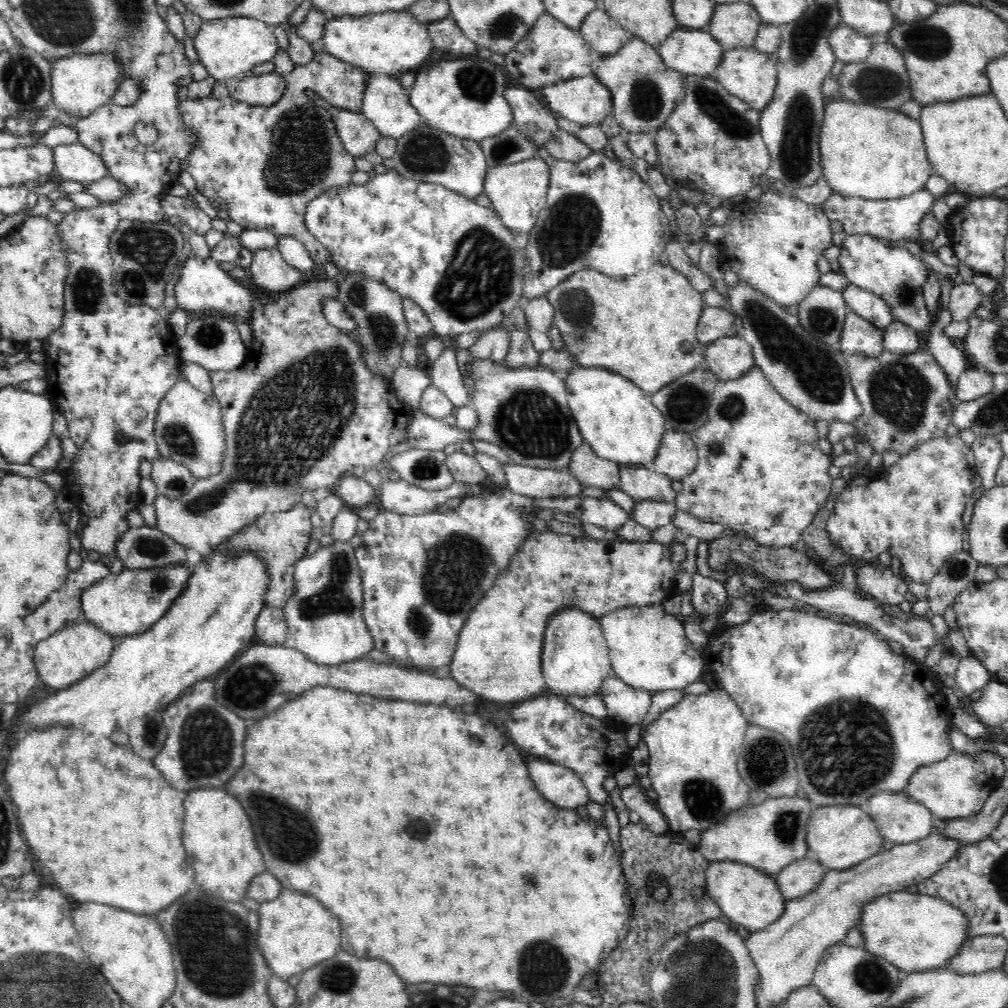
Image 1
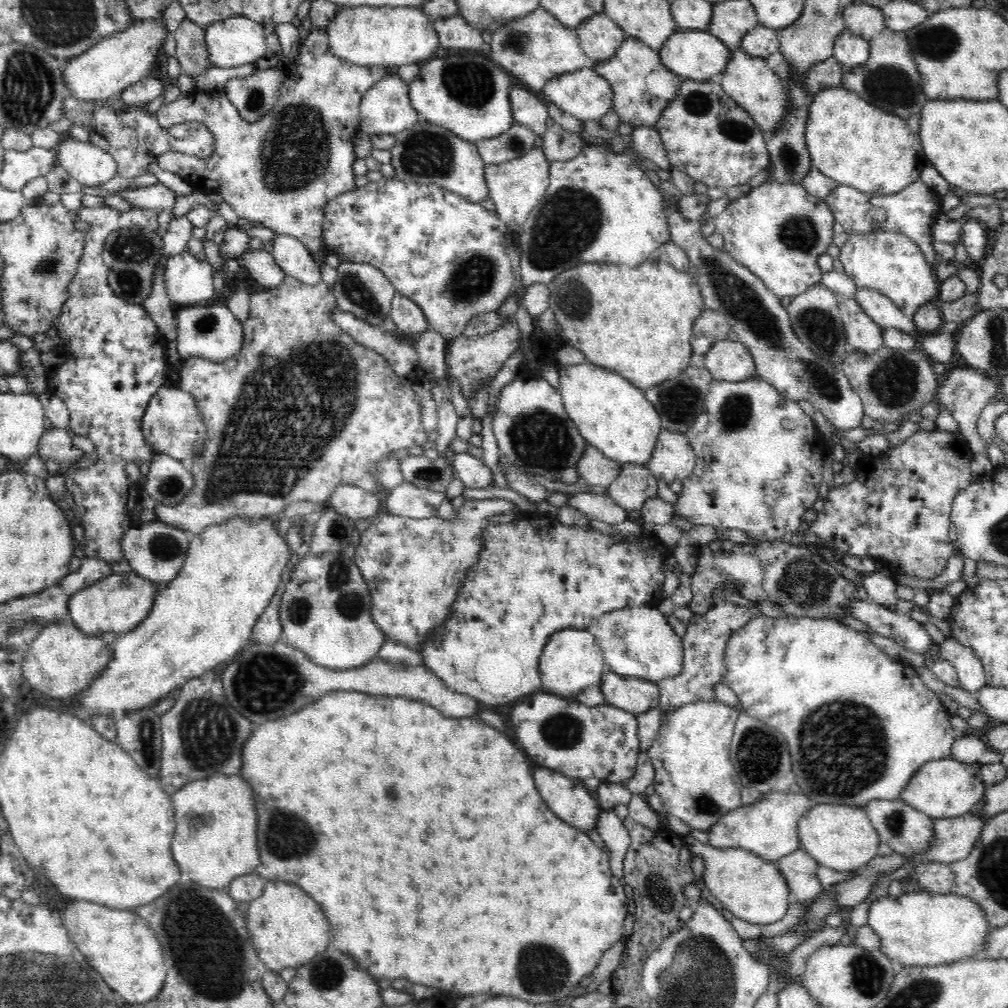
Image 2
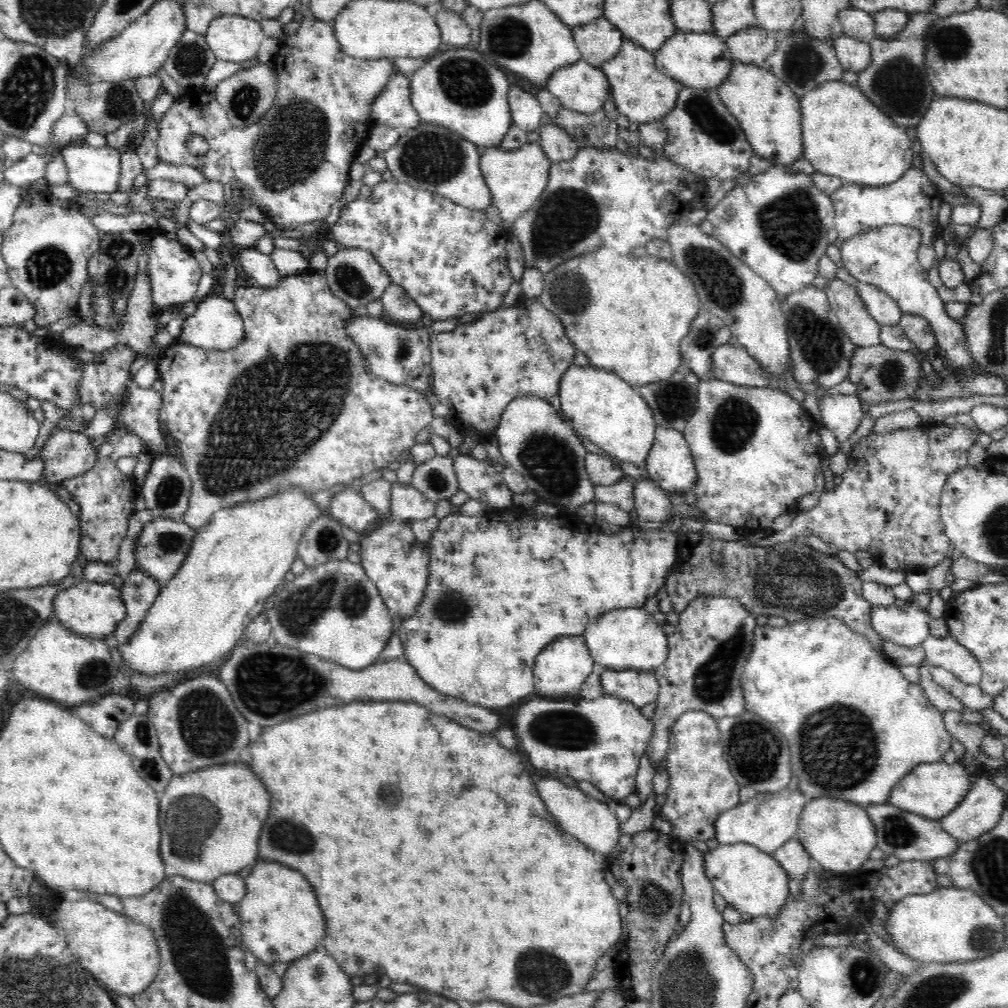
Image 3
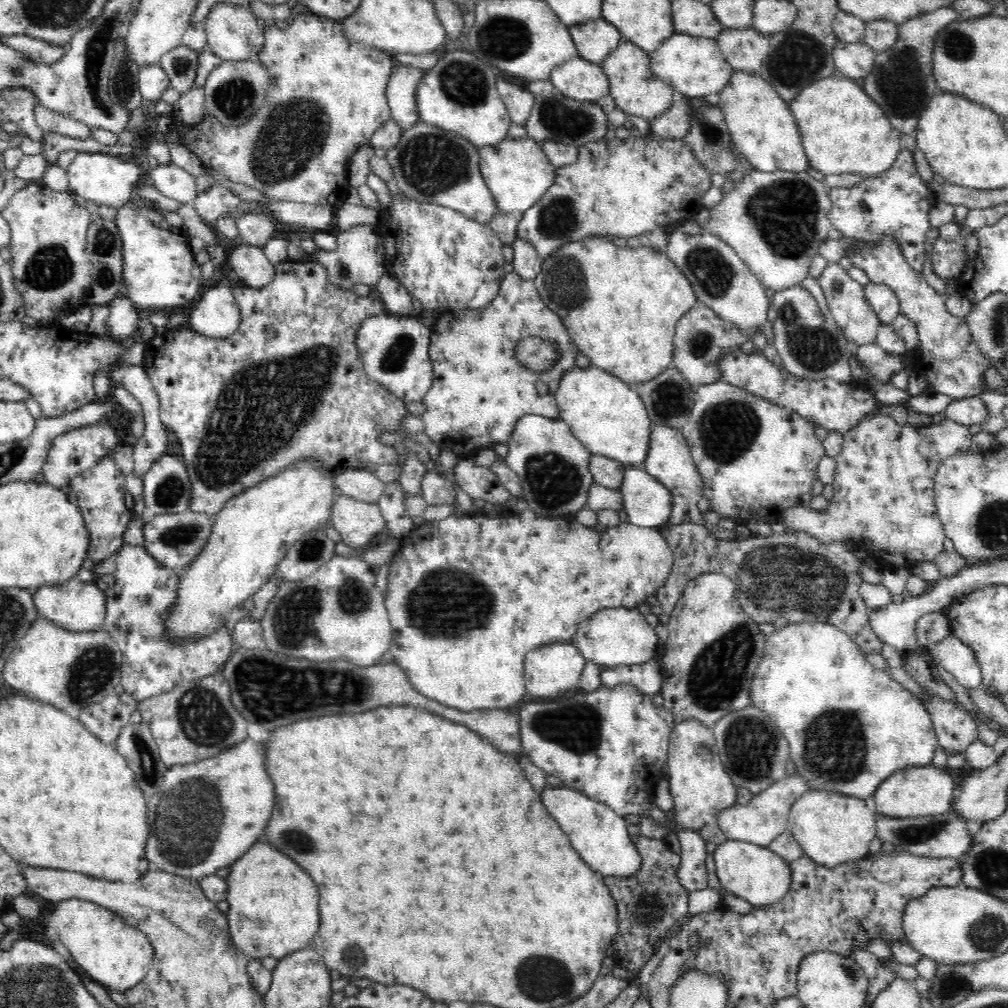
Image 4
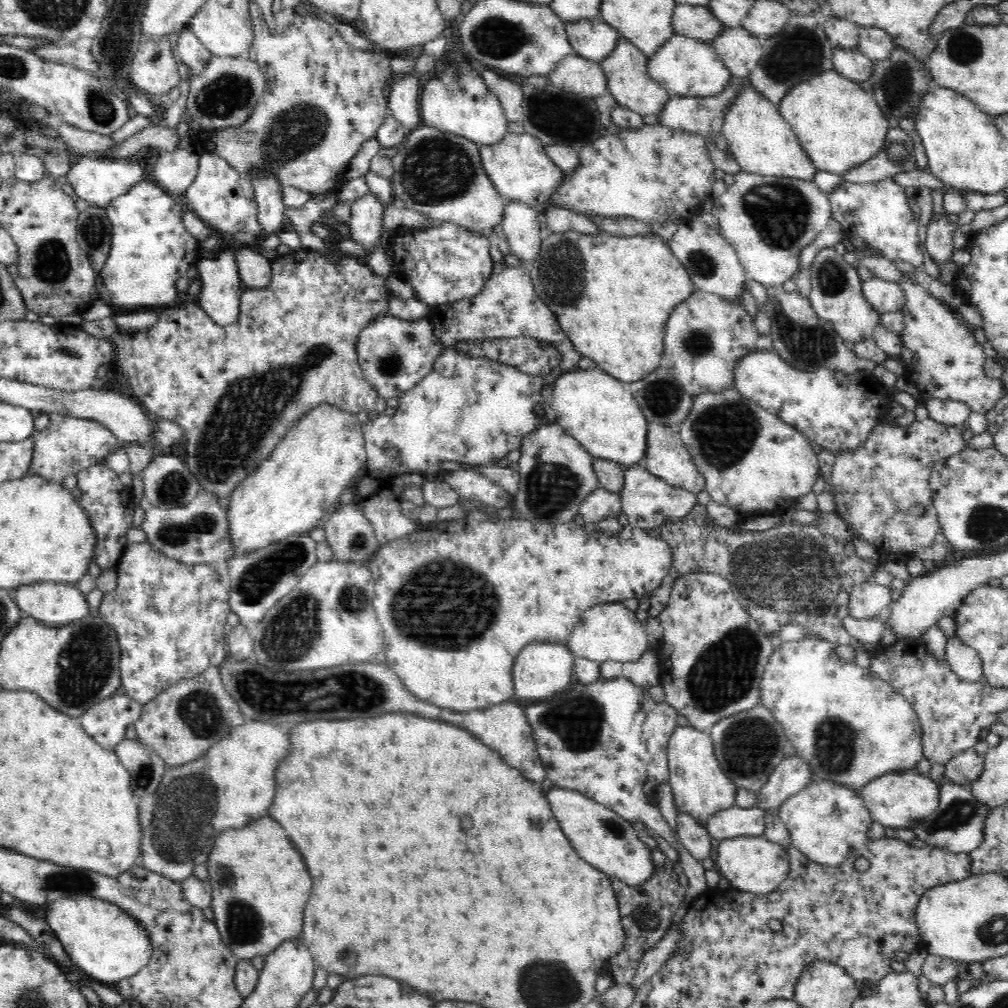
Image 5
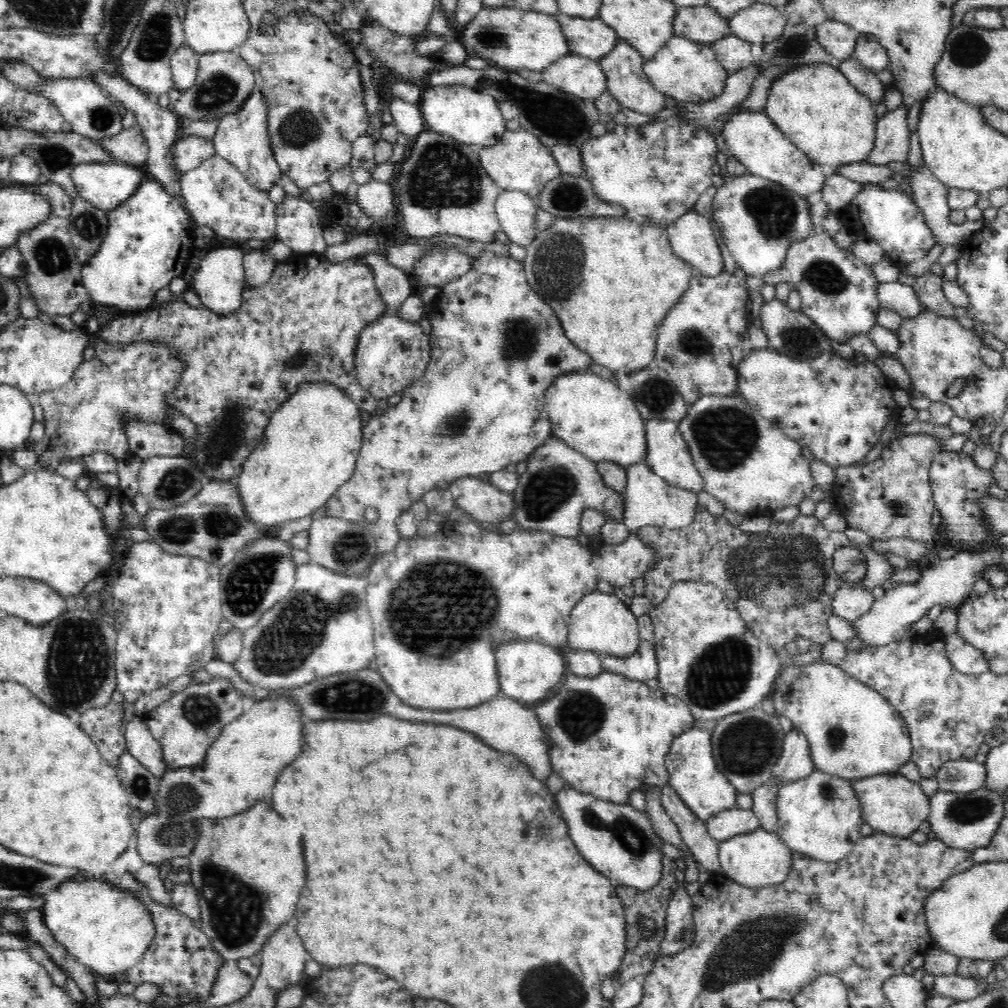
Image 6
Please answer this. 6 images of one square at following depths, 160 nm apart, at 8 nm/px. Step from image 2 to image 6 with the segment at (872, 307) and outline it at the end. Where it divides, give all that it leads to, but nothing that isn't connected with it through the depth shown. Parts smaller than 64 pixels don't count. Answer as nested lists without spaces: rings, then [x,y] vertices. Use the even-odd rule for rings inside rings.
[[[899,281],[880,283],[877,291],[881,308],[892,310],[904,319],[914,318],[922,310],[914,289]]]

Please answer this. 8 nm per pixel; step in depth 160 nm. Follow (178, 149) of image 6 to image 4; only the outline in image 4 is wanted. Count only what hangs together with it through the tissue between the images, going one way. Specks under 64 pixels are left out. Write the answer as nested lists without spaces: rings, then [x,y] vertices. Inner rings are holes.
[[[172,162],[168,165],[158,164],[149,176],[151,184],[160,191],[162,197],[166,196],[181,204],[186,204],[193,202],[198,196],[195,177]]]

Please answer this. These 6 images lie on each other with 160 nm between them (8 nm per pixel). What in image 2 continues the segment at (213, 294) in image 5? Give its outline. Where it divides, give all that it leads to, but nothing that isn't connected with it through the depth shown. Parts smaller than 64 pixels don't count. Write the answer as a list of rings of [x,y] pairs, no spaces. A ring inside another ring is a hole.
[[[226,304],[190,306],[176,314],[176,344],[180,356],[202,356],[206,360],[230,360],[243,344],[243,325],[232,315]]]

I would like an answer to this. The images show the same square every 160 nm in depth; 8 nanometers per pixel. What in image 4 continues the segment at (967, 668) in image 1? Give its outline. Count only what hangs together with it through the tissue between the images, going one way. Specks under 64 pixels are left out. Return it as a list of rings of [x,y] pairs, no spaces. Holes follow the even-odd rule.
[[[950,634],[942,642],[930,646],[927,652],[933,661],[954,676],[959,685],[969,690],[982,687],[982,674],[976,654],[954,635]]]

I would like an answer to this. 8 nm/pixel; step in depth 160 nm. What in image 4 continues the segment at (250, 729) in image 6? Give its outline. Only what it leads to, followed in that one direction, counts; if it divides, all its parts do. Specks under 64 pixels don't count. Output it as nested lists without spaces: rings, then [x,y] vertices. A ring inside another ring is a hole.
[[[246,738],[234,748],[190,764],[170,766],[158,792],[147,795],[148,840],[145,858],[150,870],[169,872],[191,879],[216,875],[216,870],[232,864],[256,840],[261,839],[272,816],[276,794],[266,768],[264,746]]]

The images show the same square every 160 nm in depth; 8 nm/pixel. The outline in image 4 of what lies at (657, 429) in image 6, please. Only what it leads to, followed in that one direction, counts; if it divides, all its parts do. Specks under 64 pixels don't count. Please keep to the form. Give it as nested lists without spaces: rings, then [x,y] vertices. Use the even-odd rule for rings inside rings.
[[[651,423],[650,435],[648,454],[641,467],[671,492],[673,501],[668,521],[670,523],[690,521],[702,524],[703,514],[696,504],[703,496],[703,480],[689,452],[686,439],[679,429],[654,423]]]

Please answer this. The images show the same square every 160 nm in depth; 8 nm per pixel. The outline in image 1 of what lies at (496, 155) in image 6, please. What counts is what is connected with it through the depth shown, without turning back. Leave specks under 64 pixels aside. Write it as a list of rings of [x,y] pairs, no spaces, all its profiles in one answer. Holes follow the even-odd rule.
[[[534,156],[523,162],[488,168],[484,193],[490,199],[491,207],[498,213],[502,223],[513,232],[530,233],[536,225],[539,212],[546,205],[550,188],[549,165],[550,162],[542,160],[540,156]]]

